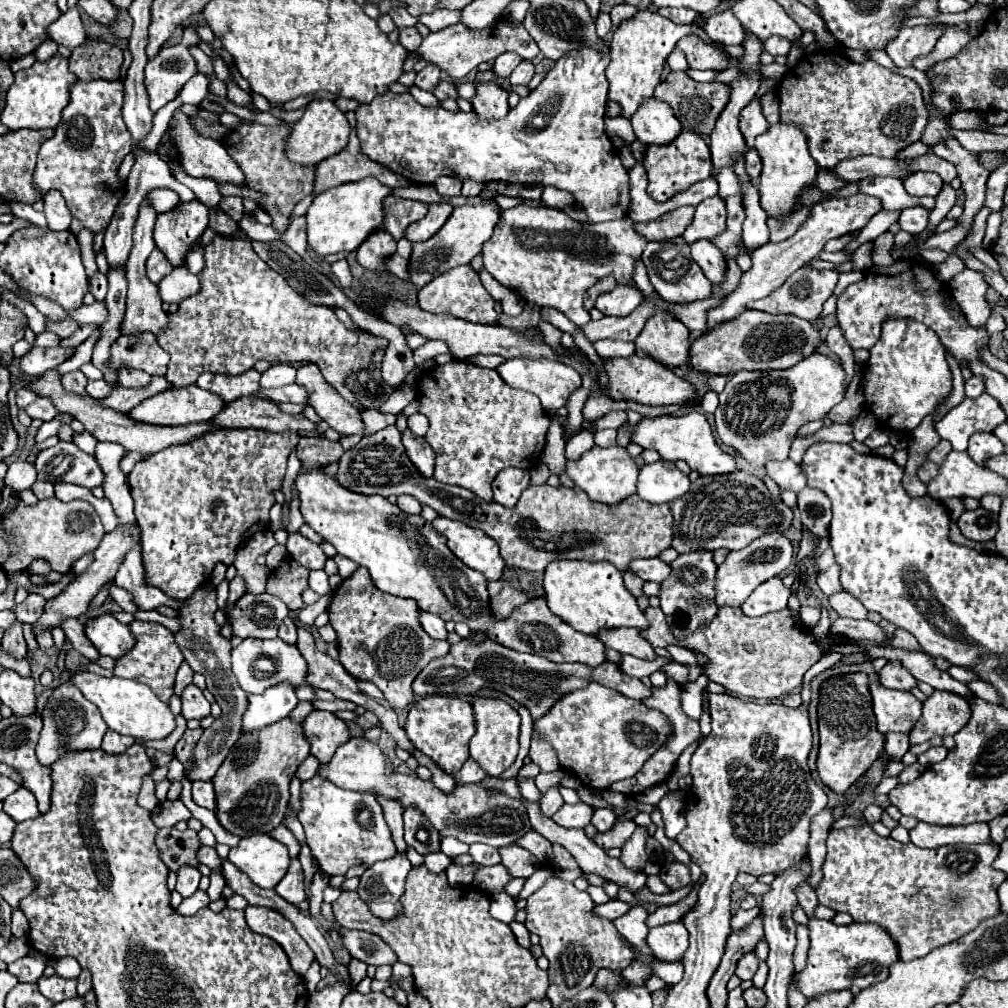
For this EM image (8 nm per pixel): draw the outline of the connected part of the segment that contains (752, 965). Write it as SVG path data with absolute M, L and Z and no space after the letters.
M746 953L746 957L742 957L742 959L738 961L736 975L738 975L742 981L746 981L746 979L752 979L752 977L754 977L756 969L758 969L758 959L756 959L756 955L754 955L754 953Z

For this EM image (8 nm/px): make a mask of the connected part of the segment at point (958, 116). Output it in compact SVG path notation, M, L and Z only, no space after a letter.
M960 111L960 113L952 113L948 121L956 129L978 129L980 125L984 125L978 119L978 115L980 115L978 111Z

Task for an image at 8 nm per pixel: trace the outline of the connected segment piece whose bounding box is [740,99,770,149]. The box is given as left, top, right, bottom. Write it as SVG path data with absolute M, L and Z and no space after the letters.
M754 99L750 101L750 105L746 105L746 109L742 109L740 113L740 131L744 135L744 141L746 141L746 147L748 149L754 149L754 139L762 133L768 131L768 121L766 117L762 115L762 107L760 107L760 101Z

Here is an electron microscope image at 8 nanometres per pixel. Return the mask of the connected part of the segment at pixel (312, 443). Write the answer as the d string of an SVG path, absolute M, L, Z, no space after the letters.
M302 437L296 449L296 455L302 463L302 473L336 463L342 457L342 453L342 445L338 441L328 441L326 437Z

